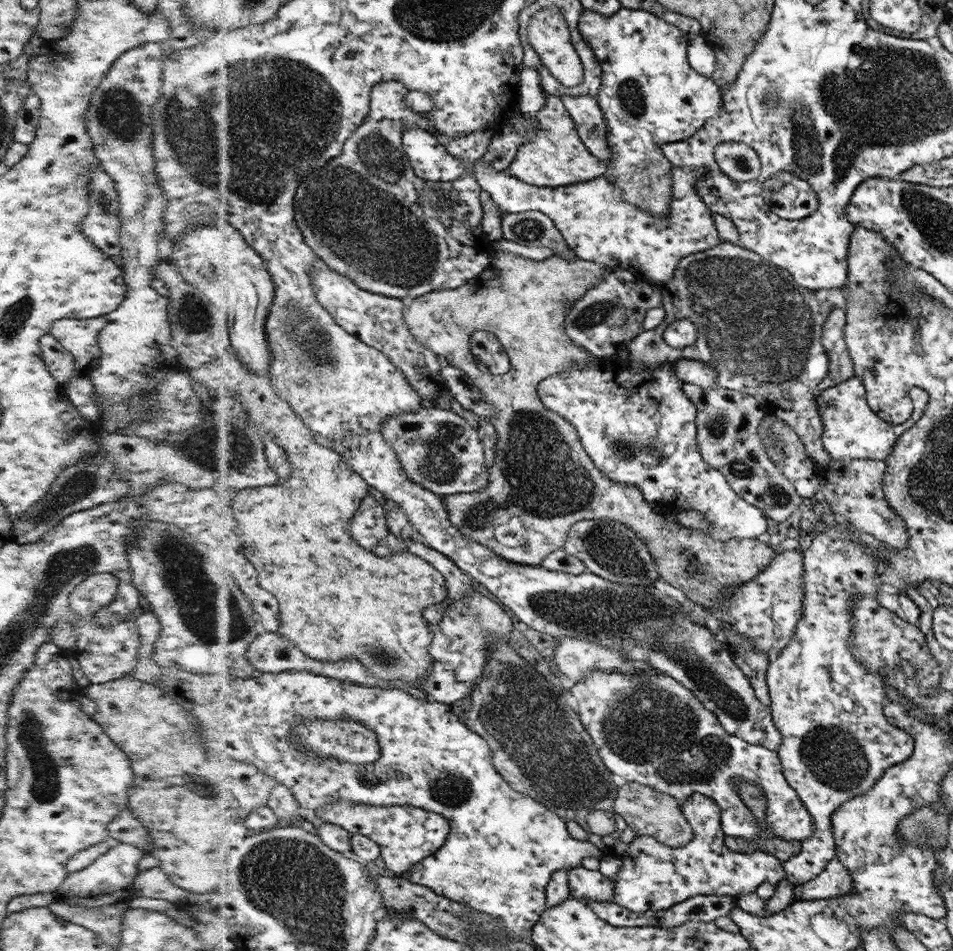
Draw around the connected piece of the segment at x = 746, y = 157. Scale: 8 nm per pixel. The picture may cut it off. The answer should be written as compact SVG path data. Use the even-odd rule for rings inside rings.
M725 142L716 146L713 153L721 172L736 182L752 181L761 174L759 156L746 143Z

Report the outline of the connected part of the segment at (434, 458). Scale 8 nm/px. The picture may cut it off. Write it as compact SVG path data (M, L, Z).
M423 407L416 412L391 416L383 424L383 431L412 481L442 496L468 494L484 489L490 476L478 432L466 421L458 407L449 410Z

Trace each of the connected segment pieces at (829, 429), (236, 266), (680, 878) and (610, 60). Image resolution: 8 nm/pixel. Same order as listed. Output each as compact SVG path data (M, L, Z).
M856 376L833 388L818 392L816 400L821 411L821 418L824 420L824 432L821 438L831 458L836 460L870 458L885 461L896 448L897 441L900 440L905 430L912 429L913 425L916 425L924 416L929 404L929 393L922 388L912 387L908 391L909 397L913 400L913 413L901 425L887 423L869 406L865 384Z
M232 223L193 226L173 243L173 252L167 261L172 261L179 268L181 277L193 287L200 289L206 296L213 300L222 300L223 304L227 304L230 308L231 339L234 351L238 352L240 360L253 371L270 372L273 356L268 340L267 320L275 301L276 285L272 273L266 271L265 258L252 249L242 231Z
M694 793L688 801L682 801L680 807L684 818L692 827L693 839L684 846L670 847L648 835L635 837L625 850L626 854L632 858L631 868L623 865L612 880L616 886L616 892L613 896L614 903L639 913L645 913L649 910L663 911L698 895L737 898L741 894L756 892L757 886L762 883L776 884L785 880L784 864L774 855L761 850L744 854L729 849L725 842L725 831L721 826L721 807L714 802L714 799L708 798L705 794Z
M622 7L618 12L604 16L585 10L579 20L579 31L601 64L601 89L596 99L608 124L606 142L613 151L611 160L606 160L608 173L603 177L622 189L626 202L639 206L656 218L665 217L671 209L670 170L674 166L665 157L663 147L687 140L713 118L718 118L724 110L724 93L712 78L698 74L690 65L687 51L690 36L650 11Z

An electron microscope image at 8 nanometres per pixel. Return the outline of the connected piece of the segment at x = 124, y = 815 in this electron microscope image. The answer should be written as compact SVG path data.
M128 808L124 809L107 827L113 843L125 842L141 848L146 853L154 849L149 830Z

